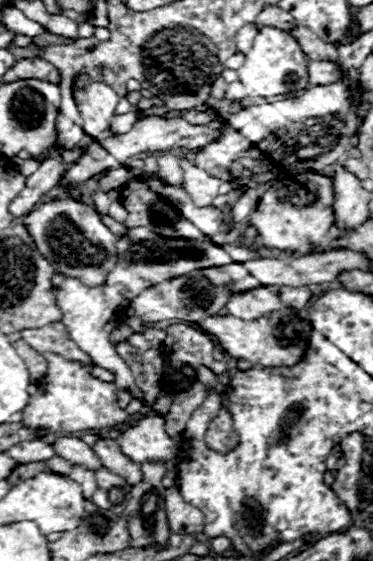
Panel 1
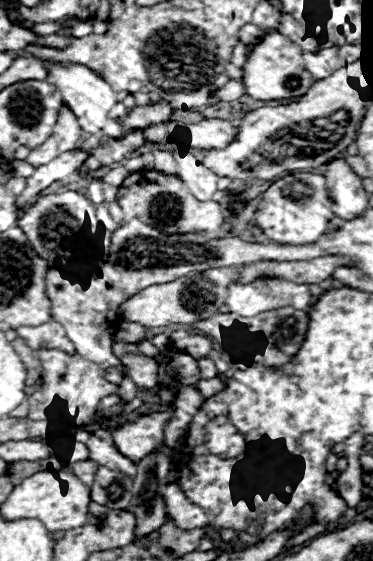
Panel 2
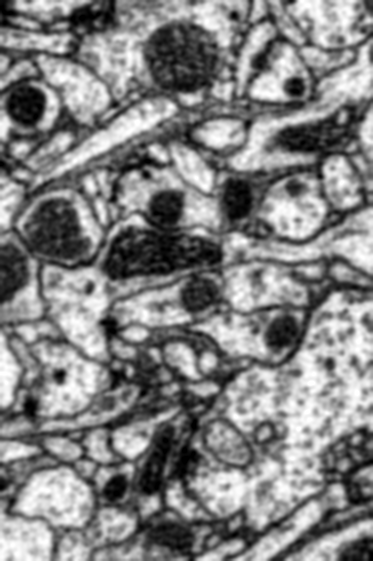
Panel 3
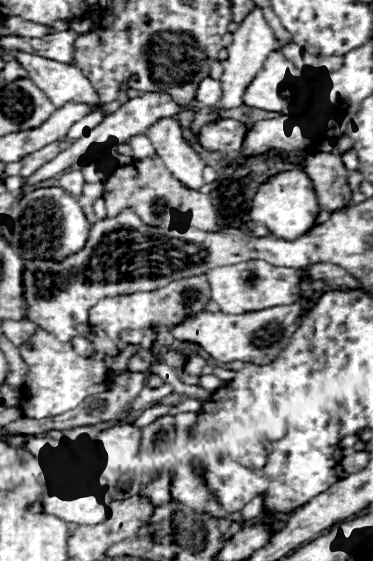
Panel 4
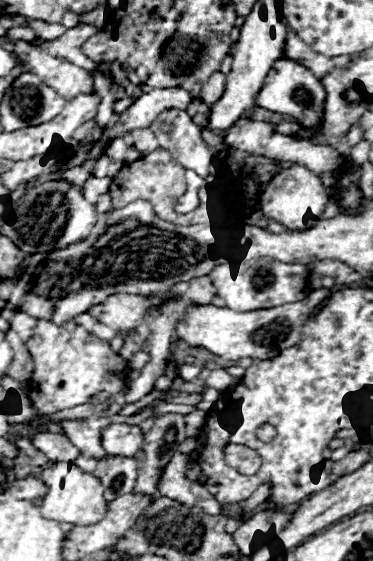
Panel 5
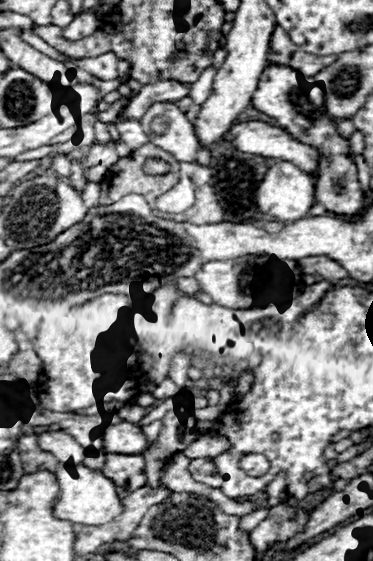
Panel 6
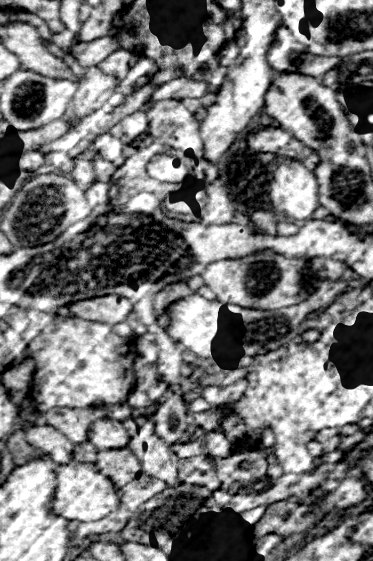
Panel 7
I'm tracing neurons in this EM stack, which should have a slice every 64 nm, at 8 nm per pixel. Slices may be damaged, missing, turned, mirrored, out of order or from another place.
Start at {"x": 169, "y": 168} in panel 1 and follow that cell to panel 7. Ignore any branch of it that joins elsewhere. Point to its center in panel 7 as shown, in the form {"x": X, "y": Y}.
{"x": 136, "y": 125}

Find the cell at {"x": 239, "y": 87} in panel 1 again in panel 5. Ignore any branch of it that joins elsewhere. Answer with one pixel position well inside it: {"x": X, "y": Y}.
{"x": 213, "y": 91}

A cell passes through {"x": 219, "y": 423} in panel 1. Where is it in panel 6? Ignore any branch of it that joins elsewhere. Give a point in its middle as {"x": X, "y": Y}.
{"x": 255, "y": 465}

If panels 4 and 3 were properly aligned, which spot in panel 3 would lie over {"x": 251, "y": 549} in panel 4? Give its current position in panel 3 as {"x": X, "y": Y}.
{"x": 242, "y": 551}

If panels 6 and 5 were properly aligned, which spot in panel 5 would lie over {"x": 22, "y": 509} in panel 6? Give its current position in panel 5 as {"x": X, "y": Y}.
{"x": 14, "y": 507}

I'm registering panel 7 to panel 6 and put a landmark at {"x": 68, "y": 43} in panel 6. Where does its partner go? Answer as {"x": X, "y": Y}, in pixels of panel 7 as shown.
{"x": 76, "y": 45}

